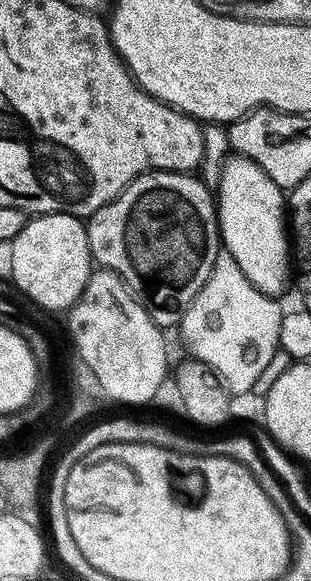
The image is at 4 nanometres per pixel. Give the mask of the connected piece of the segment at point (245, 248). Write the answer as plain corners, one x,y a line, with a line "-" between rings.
235,154
225,161
222,178
217,187
216,207
224,249
241,267
241,272
253,282
255,289
261,290
266,296
280,297
289,282
289,266
291,267
284,189
269,179
255,162
246,156

